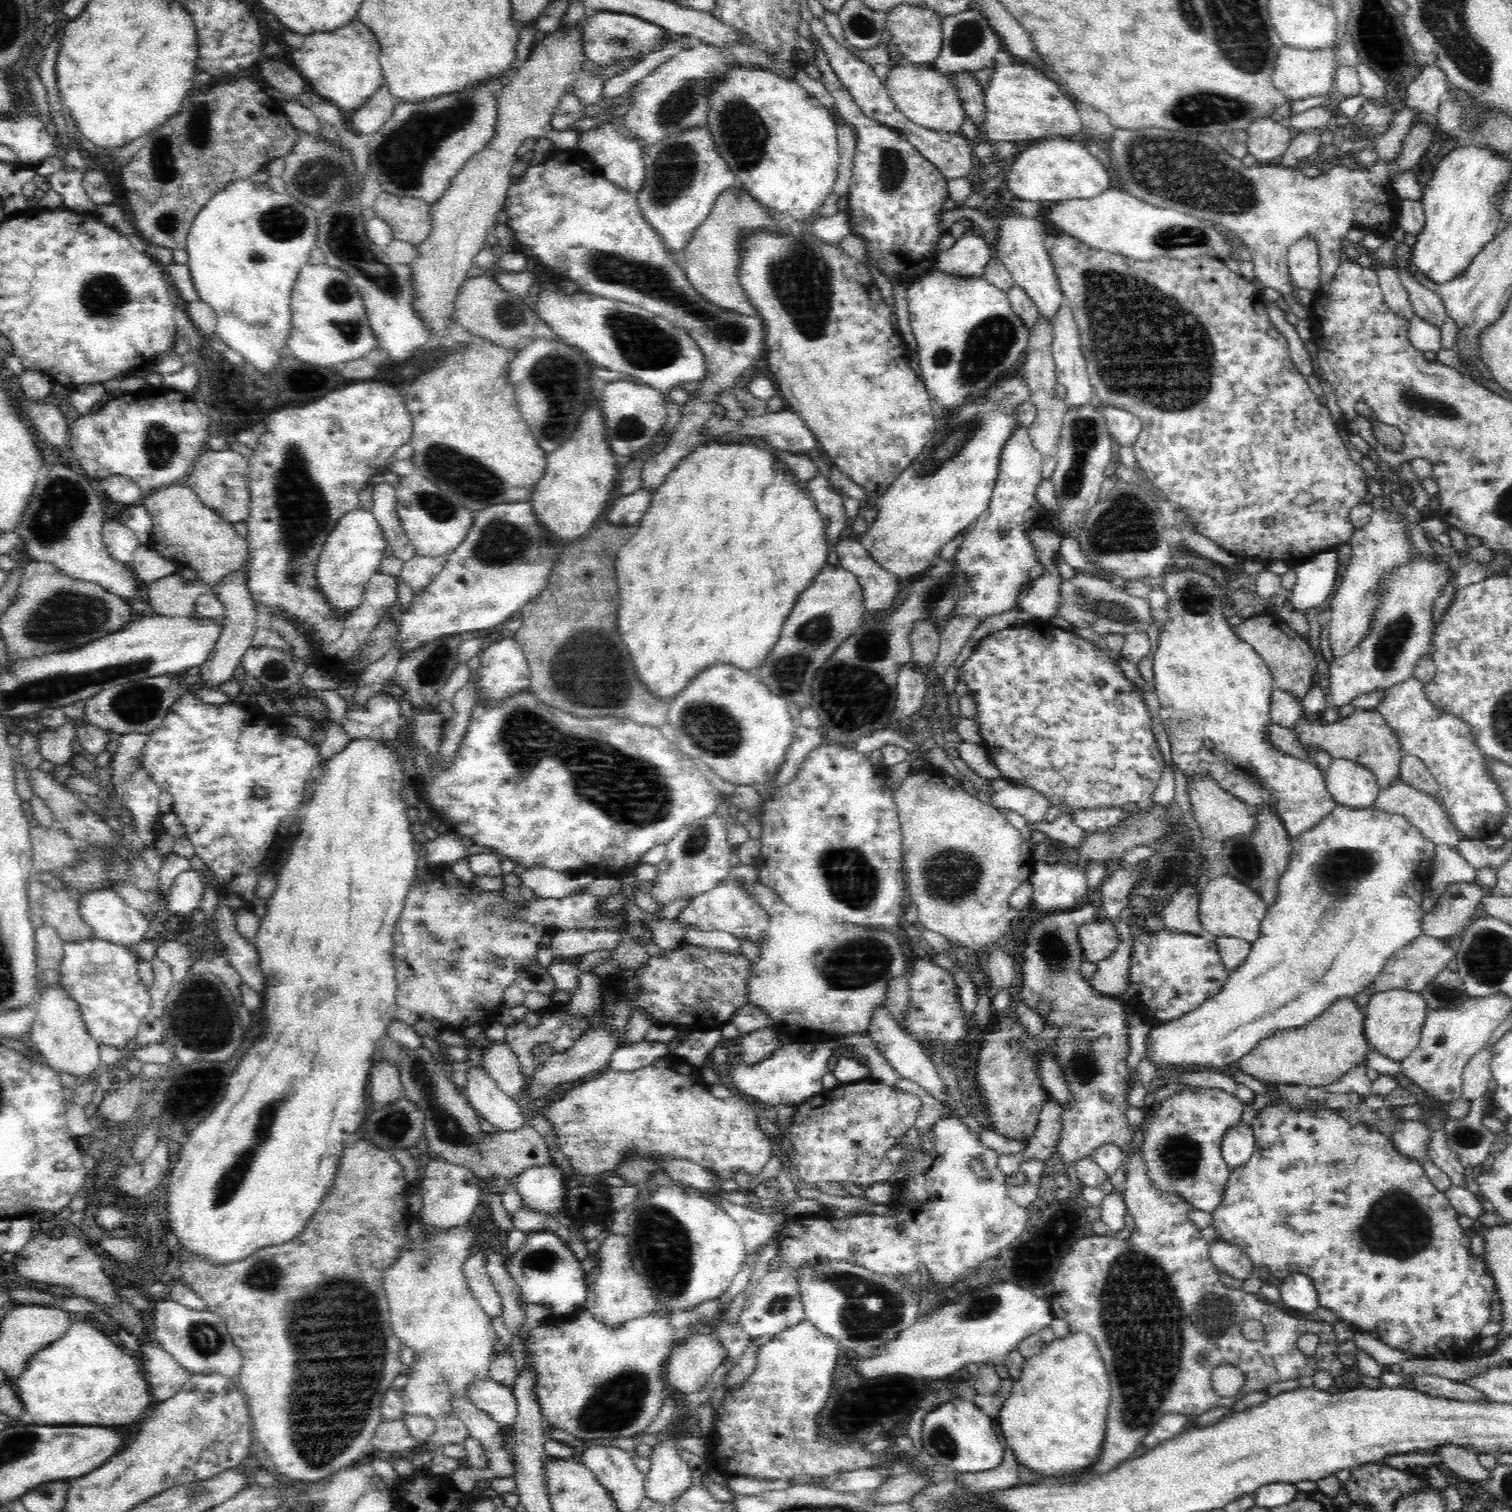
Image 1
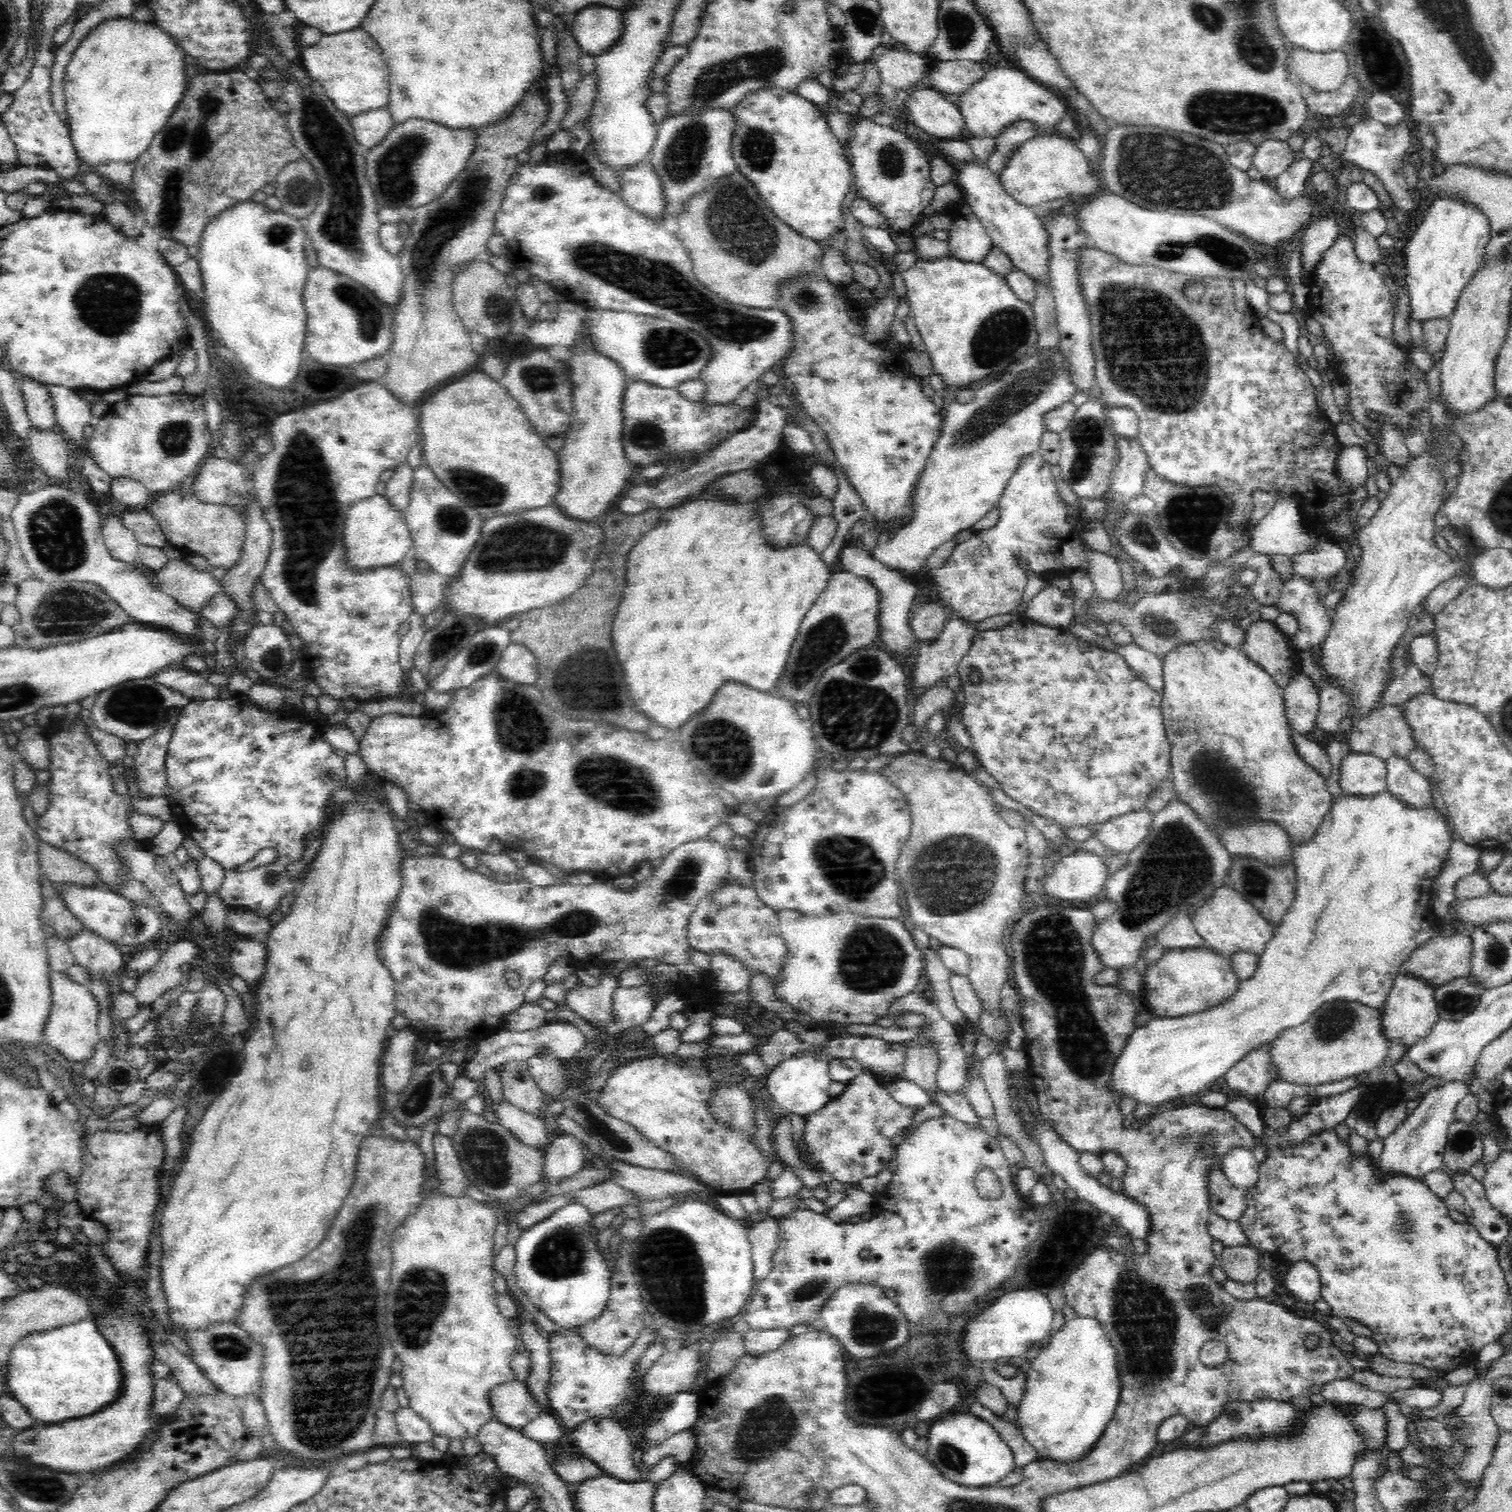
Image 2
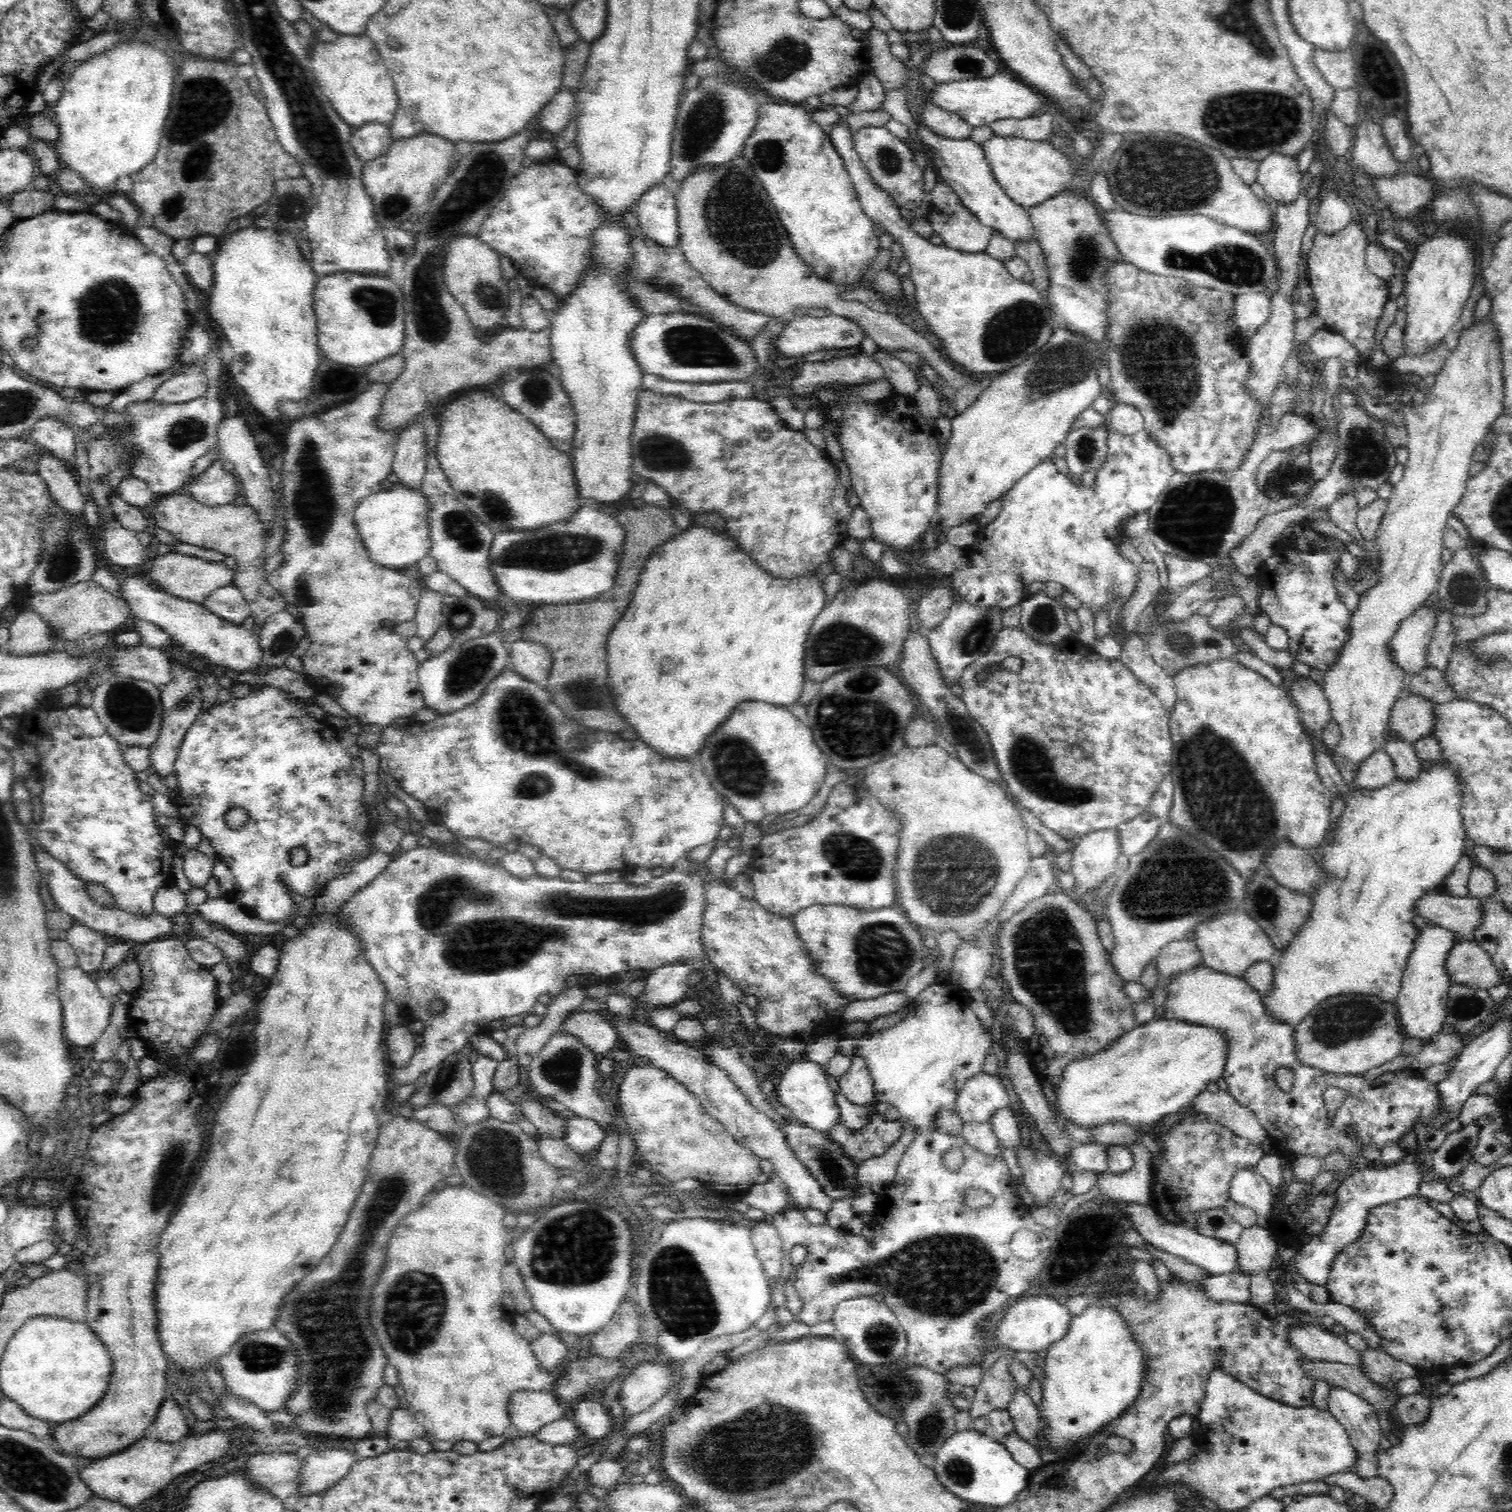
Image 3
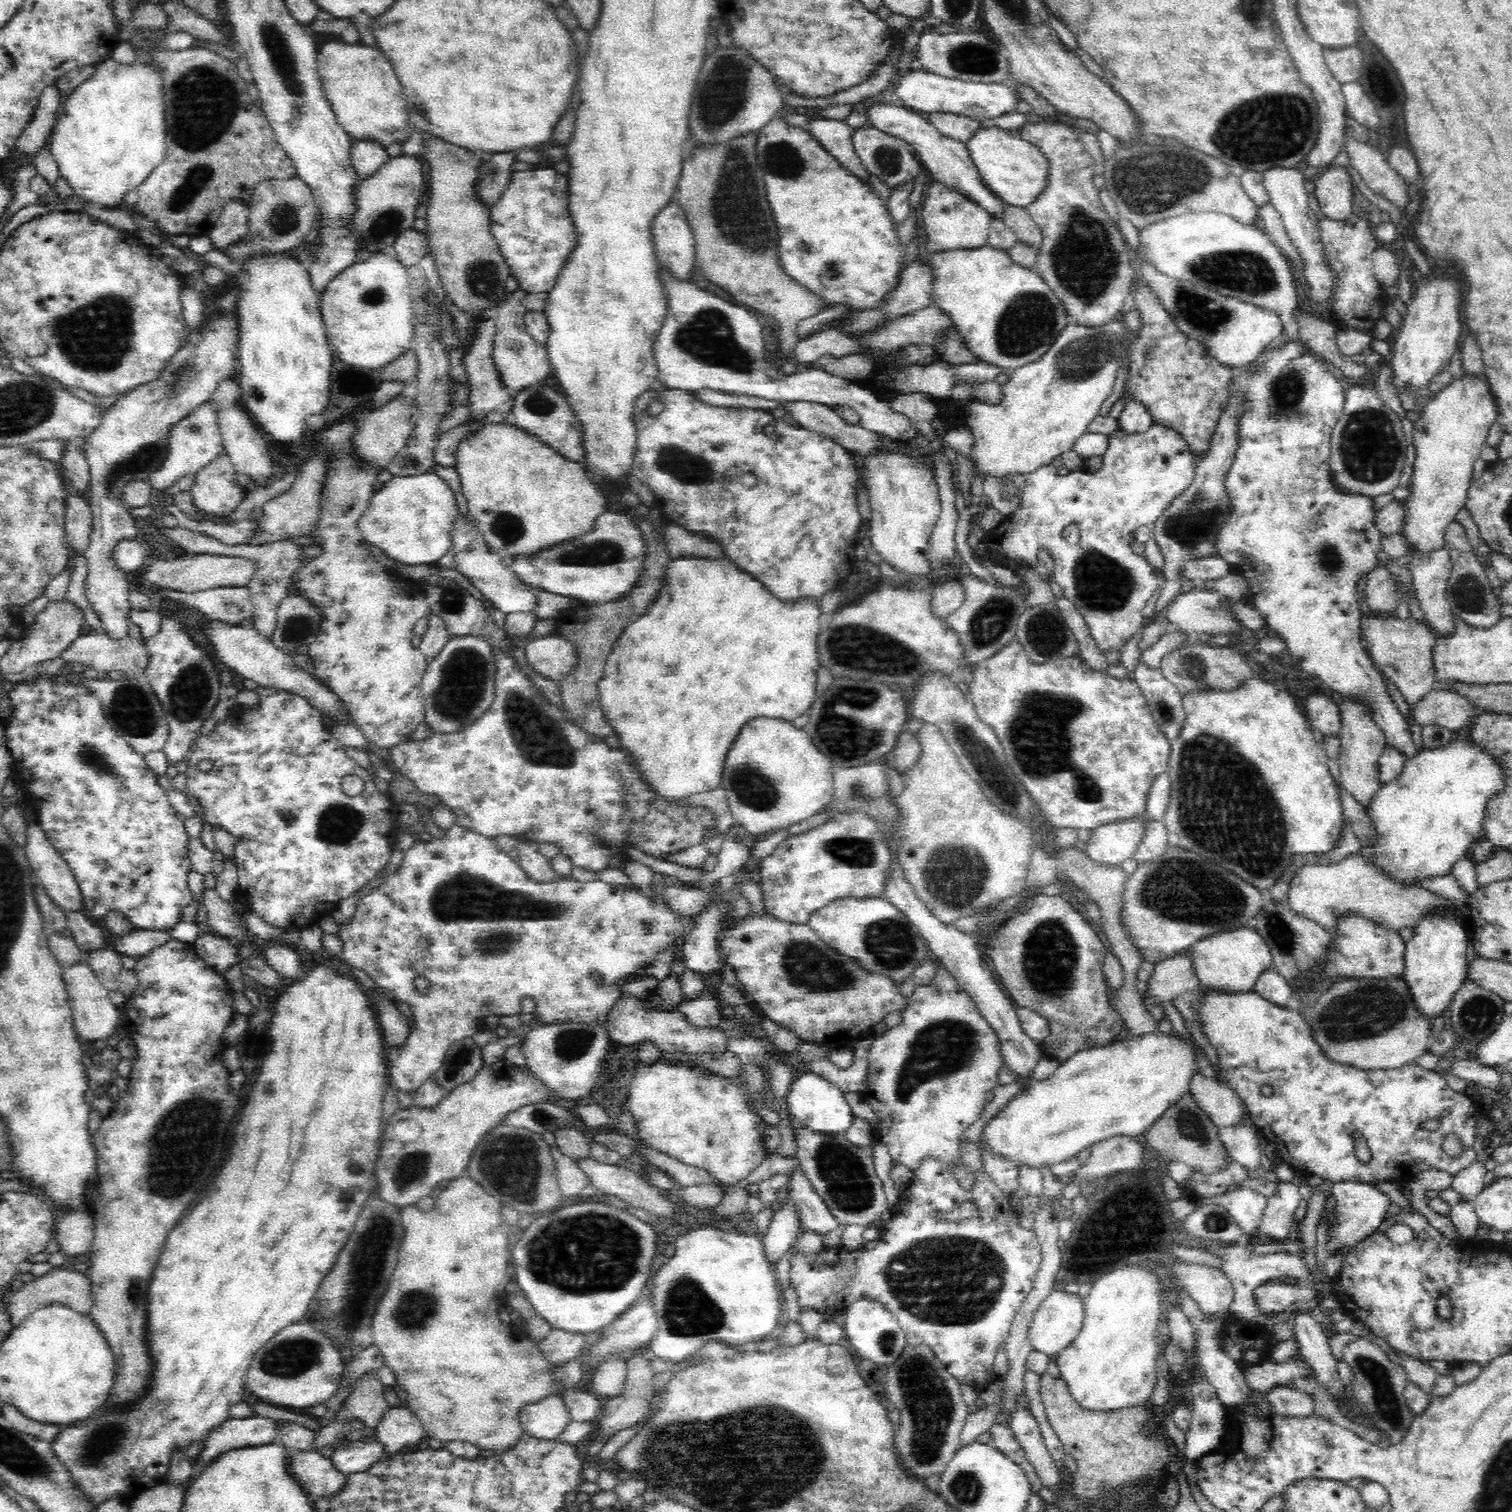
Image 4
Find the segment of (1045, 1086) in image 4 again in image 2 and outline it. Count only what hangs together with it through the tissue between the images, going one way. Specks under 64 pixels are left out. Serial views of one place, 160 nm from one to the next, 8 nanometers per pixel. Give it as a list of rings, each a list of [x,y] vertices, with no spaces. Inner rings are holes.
[[[1388,789],[1372,796],[1346,794],[1340,796],[1334,801],[1330,812],[1324,816],[1324,820],[1318,826],[1314,838],[1310,842],[1294,843],[1292,846],[1292,858],[1297,875],[1296,897],[1284,921],[1278,926],[1279,928],[1275,930],[1274,937],[1268,942],[1267,950],[1264,950],[1264,953],[1260,955],[1256,974],[1252,978],[1248,978],[1248,980],[1241,980],[1238,992],[1230,998],[1231,1000],[1221,1006],[1182,1017],[1153,1016],[1153,1019],[1147,1022],[1145,1026],[1136,1027],[1128,1037],[1124,1050],[1114,1063],[1112,1076],[1107,1080],[1109,1088],[1113,1092],[1117,1092],[1117,1096],[1120,1099],[1132,1098],[1134,1102],[1140,1102],[1140,1104],[1144,1102],[1154,1112],[1153,1108],[1164,1106],[1168,1102],[1178,1102],[1178,1100],[1182,1100],[1186,1096],[1201,1094],[1204,1088],[1212,1089],[1219,1086],[1223,1076],[1250,1051],[1256,1050],[1262,1044],[1272,1043],[1284,1030],[1304,1024],[1326,1002],[1346,1000],[1348,1002],[1360,1002],[1374,1009],[1384,1009],[1388,1001],[1388,994],[1390,994],[1396,977],[1400,973],[1402,962],[1406,962],[1410,958],[1410,954],[1425,946],[1428,940],[1438,936],[1434,930],[1429,929],[1428,916],[1410,914],[1410,912],[1416,908],[1416,902],[1420,898],[1420,892],[1416,890],[1420,878],[1426,876],[1428,883],[1430,883],[1430,880],[1436,881],[1439,878],[1440,871],[1444,869],[1451,844],[1454,841],[1454,832],[1453,834],[1452,832],[1452,827],[1446,823],[1446,817],[1440,810],[1436,810],[1434,803],[1423,807],[1412,807],[1398,799],[1396,795],[1392,795]]]

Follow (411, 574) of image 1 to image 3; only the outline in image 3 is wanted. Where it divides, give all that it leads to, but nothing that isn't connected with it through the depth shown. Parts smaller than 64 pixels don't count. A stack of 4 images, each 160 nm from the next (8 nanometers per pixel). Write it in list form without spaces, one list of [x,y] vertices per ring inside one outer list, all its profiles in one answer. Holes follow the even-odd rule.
[[[424,587],[420,602],[416,606],[417,635],[428,644],[428,640],[438,632],[443,622],[443,602],[441,593]]]

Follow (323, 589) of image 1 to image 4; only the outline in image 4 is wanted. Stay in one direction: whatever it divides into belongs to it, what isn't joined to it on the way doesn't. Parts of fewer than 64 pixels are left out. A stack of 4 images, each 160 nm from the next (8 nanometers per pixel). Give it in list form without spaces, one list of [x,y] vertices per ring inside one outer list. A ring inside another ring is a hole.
[[[434,470],[424,474],[392,477],[373,494],[359,520],[364,541],[378,546],[388,558],[404,564],[436,564],[452,546],[451,531],[458,516],[456,492]]]

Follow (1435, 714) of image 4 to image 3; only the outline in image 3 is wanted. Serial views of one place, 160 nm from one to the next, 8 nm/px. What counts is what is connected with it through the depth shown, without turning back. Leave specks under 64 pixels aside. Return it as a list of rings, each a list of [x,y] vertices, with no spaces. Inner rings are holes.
[[[1414,693],[1399,698],[1392,706],[1386,733],[1394,731],[1396,737],[1410,743],[1432,735],[1436,724],[1434,704],[1426,697]]]

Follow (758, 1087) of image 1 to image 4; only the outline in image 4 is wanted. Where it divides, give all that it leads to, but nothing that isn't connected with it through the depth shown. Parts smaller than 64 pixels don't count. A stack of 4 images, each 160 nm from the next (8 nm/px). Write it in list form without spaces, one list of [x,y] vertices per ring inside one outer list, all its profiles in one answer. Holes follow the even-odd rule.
[[[813,1072],[804,1073],[792,1082],[792,1088],[787,1096],[792,1126],[829,1134],[845,1134],[854,1122],[854,1114],[844,1093],[839,1086],[832,1084],[820,1075]]]

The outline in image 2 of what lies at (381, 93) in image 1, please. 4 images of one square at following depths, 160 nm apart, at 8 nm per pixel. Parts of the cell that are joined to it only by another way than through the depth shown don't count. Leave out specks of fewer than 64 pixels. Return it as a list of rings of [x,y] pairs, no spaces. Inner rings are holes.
[[[387,106],[350,117],[350,121],[357,144],[366,150],[378,146],[395,126]]]

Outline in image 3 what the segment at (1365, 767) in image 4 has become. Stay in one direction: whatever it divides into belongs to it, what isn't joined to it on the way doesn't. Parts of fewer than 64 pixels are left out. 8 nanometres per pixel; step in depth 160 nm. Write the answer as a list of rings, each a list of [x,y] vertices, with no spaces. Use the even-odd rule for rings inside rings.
[[[1489,316],[1473,325],[1460,336],[1456,350],[1446,360],[1444,368],[1435,376],[1434,385],[1425,396],[1425,403],[1414,406],[1412,410],[1404,408],[1406,414],[1406,429],[1408,432],[1407,450],[1408,461],[1402,480],[1394,484],[1392,494],[1388,500],[1388,508],[1379,527],[1378,537],[1373,543],[1380,549],[1381,567],[1376,584],[1360,596],[1358,608],[1352,611],[1352,626],[1350,638],[1342,648],[1340,658],[1330,673],[1324,677],[1323,689],[1331,706],[1332,720],[1341,730],[1341,739],[1334,748],[1331,756],[1339,768],[1343,779],[1351,787],[1356,780],[1358,768],[1366,758],[1370,758],[1376,750],[1384,749],[1386,728],[1390,720],[1392,706],[1402,692],[1404,671],[1396,665],[1389,642],[1396,634],[1400,623],[1414,614],[1435,592],[1439,583],[1443,564],[1441,561],[1444,550],[1444,532],[1448,527],[1448,518],[1469,482],[1468,471],[1475,456],[1476,447],[1482,443],[1491,430],[1491,425],[1504,414],[1504,381],[1502,362],[1500,362],[1500,344],[1498,344],[1497,330]]]

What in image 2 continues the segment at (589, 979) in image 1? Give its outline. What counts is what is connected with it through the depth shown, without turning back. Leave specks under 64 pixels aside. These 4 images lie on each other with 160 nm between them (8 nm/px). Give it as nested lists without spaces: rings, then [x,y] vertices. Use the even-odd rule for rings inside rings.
[[[557,1021],[556,1023],[546,1022],[544,1025],[535,1029],[526,1031],[512,1032],[500,1027],[497,1033],[489,1037],[478,1038],[477,1053],[471,1056],[469,1060],[464,1062],[464,1073],[471,1079],[480,1080],[484,1076],[484,1072],[488,1068],[495,1068],[498,1065],[504,1065],[510,1060],[528,1060],[536,1057],[540,1052],[540,1048],[549,1048],[553,1056],[559,1059],[574,1059],[578,1056],[578,1052],[586,1046],[586,1037],[584,1037],[583,1030],[578,1028],[575,1024],[566,1021]]]

